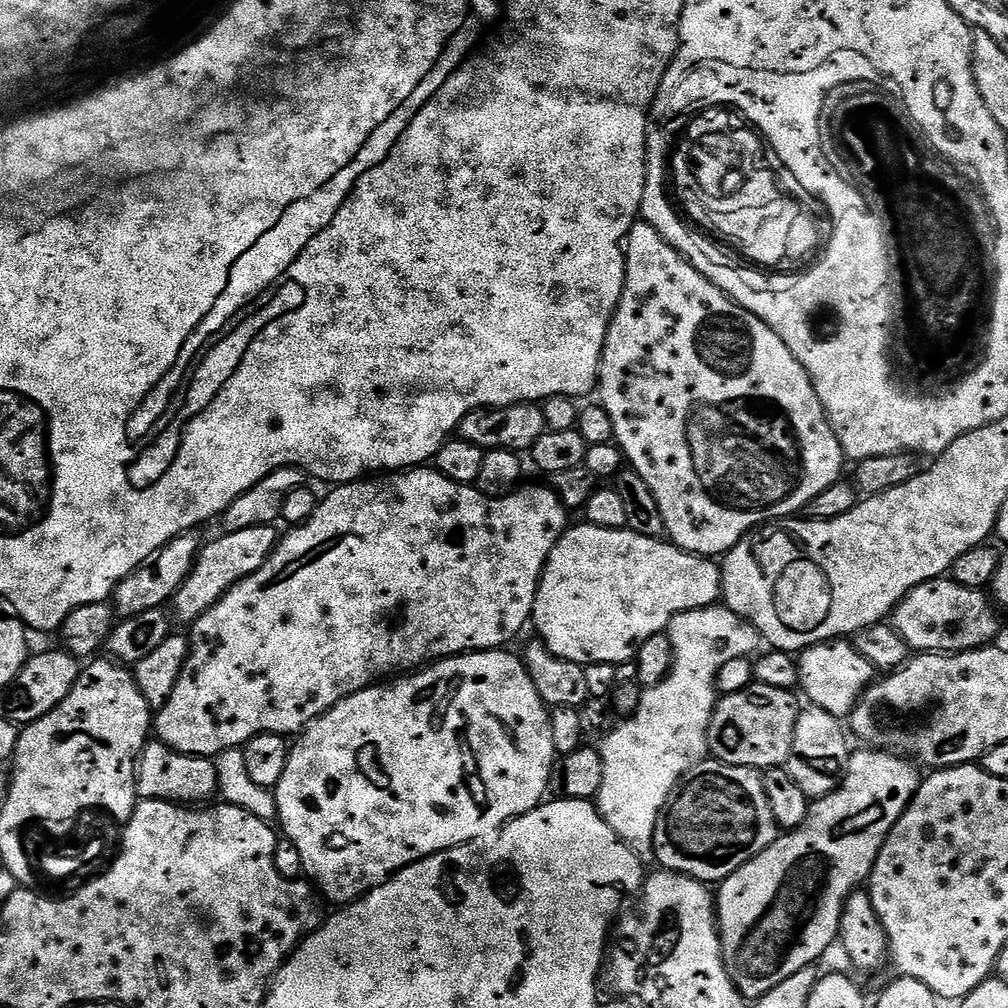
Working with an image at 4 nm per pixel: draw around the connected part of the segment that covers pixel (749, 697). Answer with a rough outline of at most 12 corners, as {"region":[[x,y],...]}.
{"region":[[755,682],[721,695],[709,753],[787,765],[801,697]]}

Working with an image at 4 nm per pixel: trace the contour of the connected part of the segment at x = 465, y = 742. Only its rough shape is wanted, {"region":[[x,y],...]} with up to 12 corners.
{"region":[[508,650],[317,716],[274,789],[340,906],[549,795]]}

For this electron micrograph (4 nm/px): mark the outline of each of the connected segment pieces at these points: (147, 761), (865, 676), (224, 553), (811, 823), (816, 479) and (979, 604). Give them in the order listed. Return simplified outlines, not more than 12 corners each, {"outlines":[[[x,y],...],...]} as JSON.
{"outlines":[[[160,741],[144,745],[136,790],[143,800],[209,803],[216,763]],[[847,639],[799,653],[809,705],[851,717],[877,679]],[[271,524],[201,547],[170,602],[191,626],[276,549]],[[922,772],[847,773],[715,893],[749,1002],[837,943]],[[633,224],[598,404],[723,557],[844,451],[770,325]],[[951,578],[912,588],[890,617],[920,654],[993,643],[997,609]]]}

